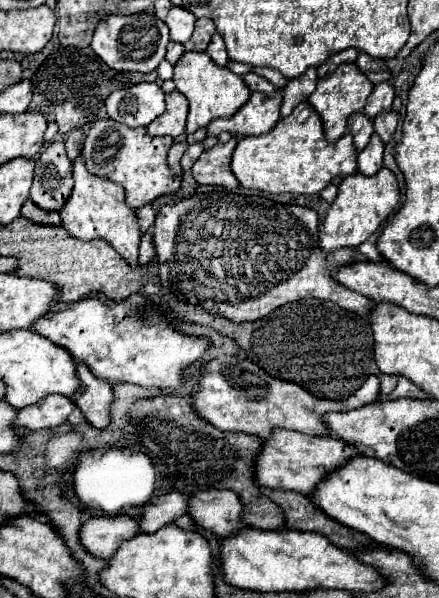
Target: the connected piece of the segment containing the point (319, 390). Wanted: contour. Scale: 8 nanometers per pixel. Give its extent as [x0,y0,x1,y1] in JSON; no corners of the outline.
[198,298,398,400]

